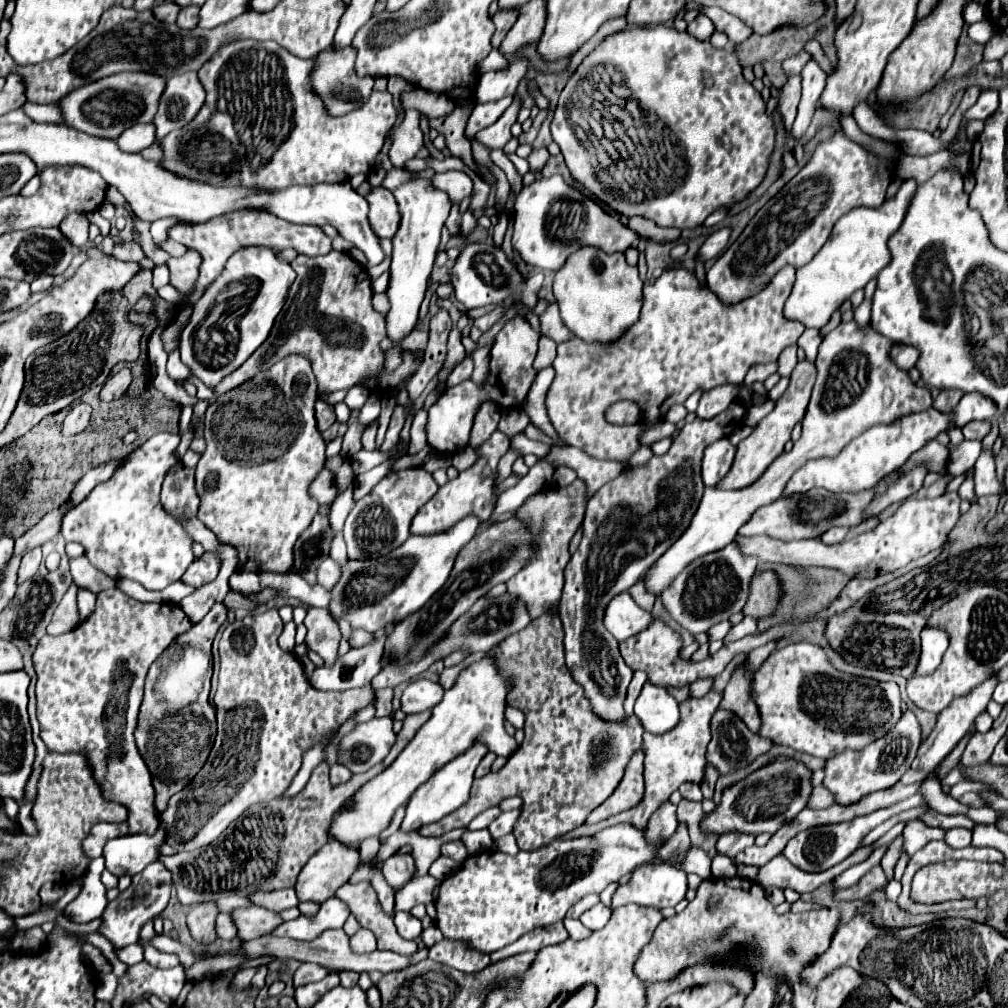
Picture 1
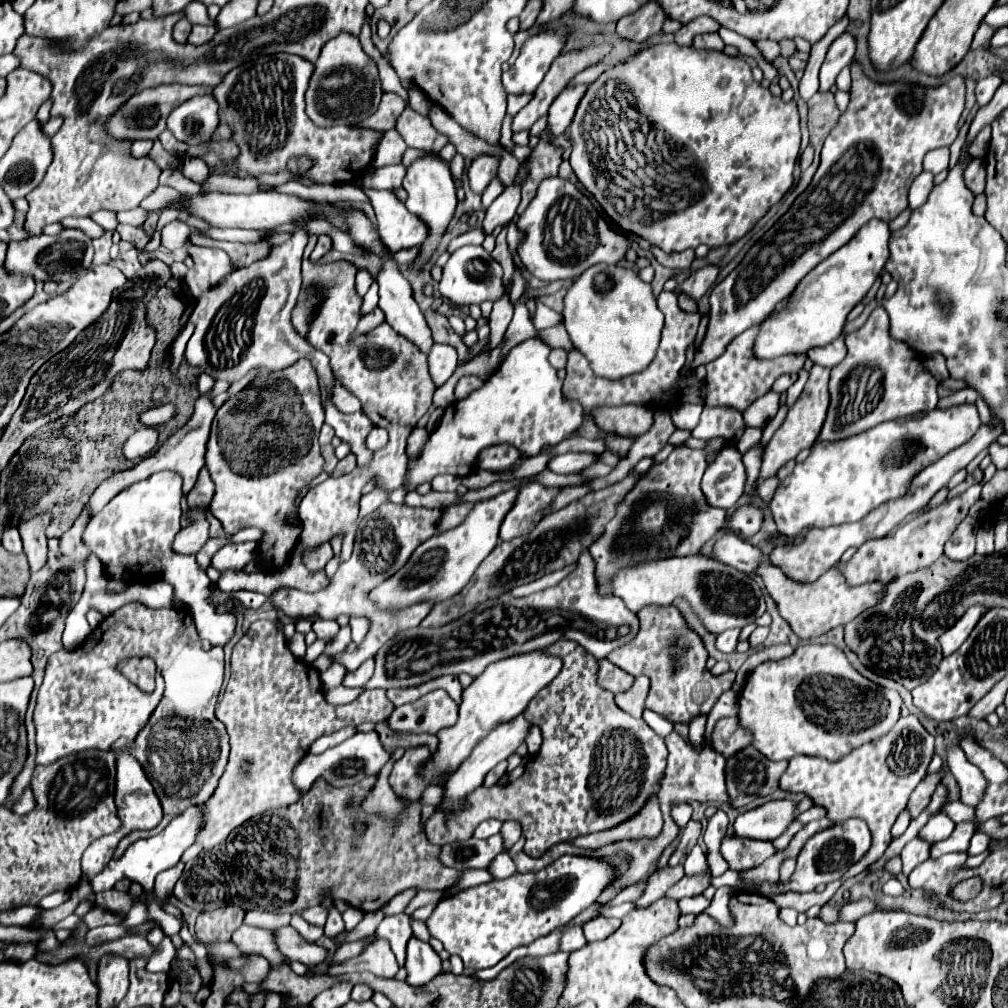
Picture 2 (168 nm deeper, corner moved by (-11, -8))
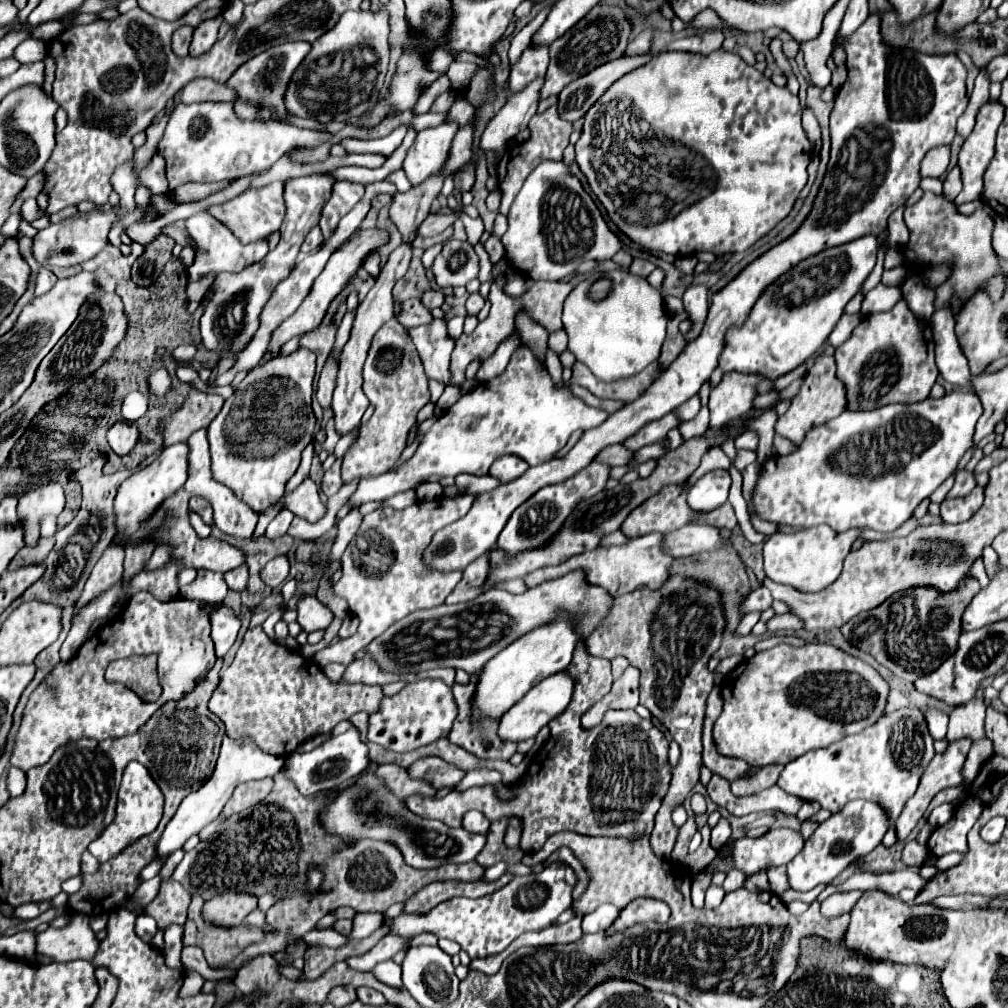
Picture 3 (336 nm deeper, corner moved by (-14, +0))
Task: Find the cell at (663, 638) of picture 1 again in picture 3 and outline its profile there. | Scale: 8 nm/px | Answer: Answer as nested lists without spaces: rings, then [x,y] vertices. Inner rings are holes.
[[[669,575],[659,589],[635,589],[633,593],[615,597],[609,615],[585,637],[585,649],[593,657],[613,659],[623,655],[641,671],[639,703],[645,705],[655,719],[671,733],[681,747],[681,757],[673,769],[673,781],[663,805],[655,817],[649,843],[655,855],[669,859],[675,845],[677,827],[671,823],[675,807],[683,805],[691,789],[699,781],[701,771],[701,727],[705,701],[713,689],[713,673],[707,669],[711,655],[721,647],[725,631],[725,611],[721,595],[707,583],[697,583],[681,575]]]

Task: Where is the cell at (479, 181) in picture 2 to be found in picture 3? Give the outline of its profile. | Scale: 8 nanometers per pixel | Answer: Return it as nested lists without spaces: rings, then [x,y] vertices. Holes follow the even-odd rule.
[[[543,77],[531,81],[527,87],[523,87],[519,93],[511,93],[507,103],[501,107],[501,111],[489,121],[483,137],[481,137],[481,149],[483,151],[497,151],[497,157],[501,157],[507,149],[507,143],[527,127],[529,119],[537,113],[539,105],[539,93],[543,87]]]

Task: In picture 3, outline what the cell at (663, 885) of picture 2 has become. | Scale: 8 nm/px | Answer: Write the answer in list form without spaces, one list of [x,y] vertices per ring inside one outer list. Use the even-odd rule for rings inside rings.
[[[599,905],[595,911],[587,913],[583,917],[583,931],[585,933],[597,933],[605,931],[613,925],[613,921],[619,917],[619,909],[613,905]]]

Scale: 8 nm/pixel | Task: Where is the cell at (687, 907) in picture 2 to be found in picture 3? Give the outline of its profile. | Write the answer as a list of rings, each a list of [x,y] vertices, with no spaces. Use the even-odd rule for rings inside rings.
[[[711,885],[711,887],[707,889],[707,895],[705,895],[705,907],[707,907],[707,909],[715,909],[715,907],[719,907],[719,903],[723,901],[723,895],[725,895],[723,887]]]

